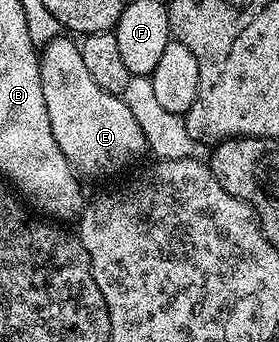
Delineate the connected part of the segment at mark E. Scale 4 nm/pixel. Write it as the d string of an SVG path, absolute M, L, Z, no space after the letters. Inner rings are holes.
M58 37L50 40L40 48L39 58L41 61L41 80L43 81L43 101L47 105L47 117L51 117L51 133L55 137L55 142L59 144L59 153L63 153L63 157L67 157L67 161L77 172L78 176L85 175L113 175L116 171L124 169L128 163L133 163L141 154L146 154L147 148L145 138L143 137L143 129L139 129L139 121L135 121L135 117L131 117L131 109L127 109L124 98L120 95L112 95L107 93L107 89L99 89L99 84L91 77L91 72L85 68L83 57L81 56L80 46L76 42L65 39L69 37Z

